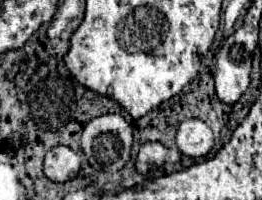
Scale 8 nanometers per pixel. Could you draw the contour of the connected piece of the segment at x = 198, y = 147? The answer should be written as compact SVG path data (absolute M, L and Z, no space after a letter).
M185 119L177 129L177 147L187 157L205 157L213 147L213 133L201 119Z

